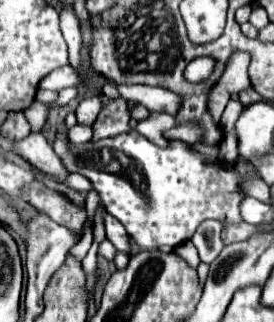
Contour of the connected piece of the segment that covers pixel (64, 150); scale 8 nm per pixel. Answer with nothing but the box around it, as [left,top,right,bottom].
[54,131,248,251]

